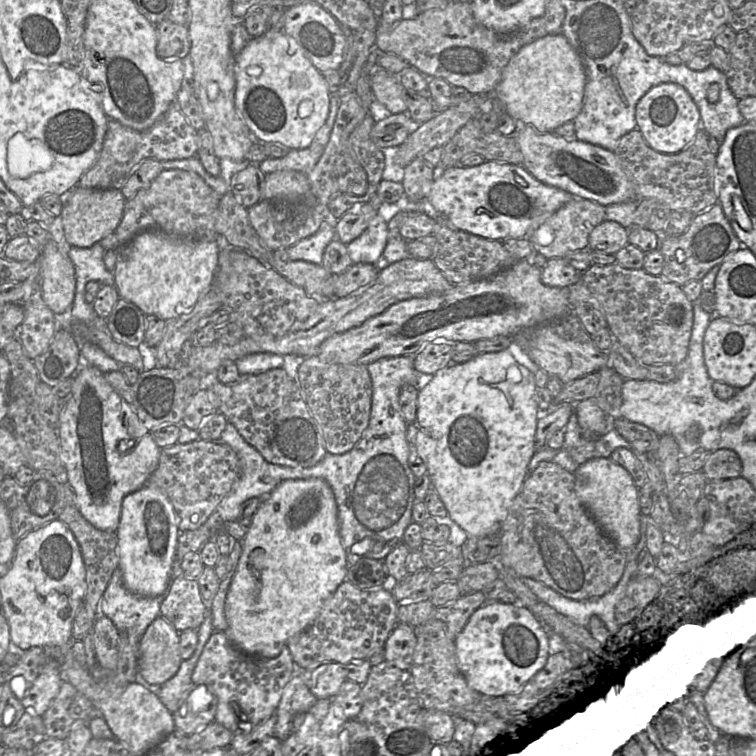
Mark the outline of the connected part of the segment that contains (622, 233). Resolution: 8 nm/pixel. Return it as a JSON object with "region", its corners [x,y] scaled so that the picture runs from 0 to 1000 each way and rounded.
{"region":[[[799,291],[779,311],[779,329],[812,337],[832,321],[831,303],[808,291]]]}

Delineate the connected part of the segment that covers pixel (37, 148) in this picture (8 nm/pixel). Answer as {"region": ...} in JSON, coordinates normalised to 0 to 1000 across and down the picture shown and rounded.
{"region":[[[21,176],[11,187],[9,214],[15,230],[33,234],[42,226],[66,222],[69,208],[50,185]]]}

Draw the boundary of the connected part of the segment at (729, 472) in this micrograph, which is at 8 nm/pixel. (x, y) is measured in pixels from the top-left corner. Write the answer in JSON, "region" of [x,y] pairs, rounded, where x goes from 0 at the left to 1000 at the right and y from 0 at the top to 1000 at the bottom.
{"region":[[[952,594],[938,602],[929,624],[937,636],[971,634],[980,630],[981,612],[970,595]]]}

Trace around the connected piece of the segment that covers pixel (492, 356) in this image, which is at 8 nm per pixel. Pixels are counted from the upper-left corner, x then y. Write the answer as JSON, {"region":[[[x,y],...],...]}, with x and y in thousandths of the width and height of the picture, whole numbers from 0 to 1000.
{"region":[[[668,462],[659,466],[632,467],[627,474],[614,480],[597,480],[570,496],[567,505],[553,517],[549,556],[552,565],[552,599],[565,619],[570,644],[578,649],[595,685],[620,710],[643,710],[660,702],[665,689],[671,684],[673,671],[677,668],[680,659],[696,634],[698,614],[708,599],[708,575],[713,553],[709,515],[706,495],[698,487],[685,480],[673,462]]]}

